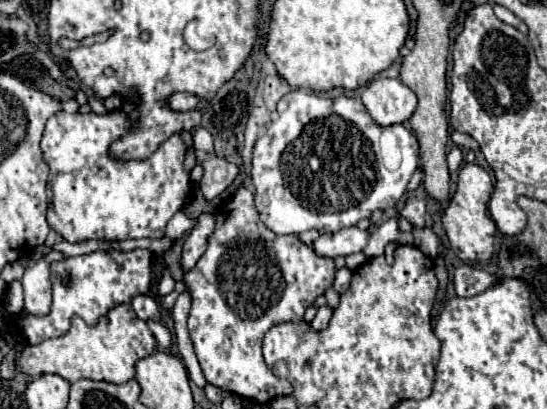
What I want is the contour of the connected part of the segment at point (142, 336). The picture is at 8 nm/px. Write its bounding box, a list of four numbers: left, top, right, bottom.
[17,303,155,383]

